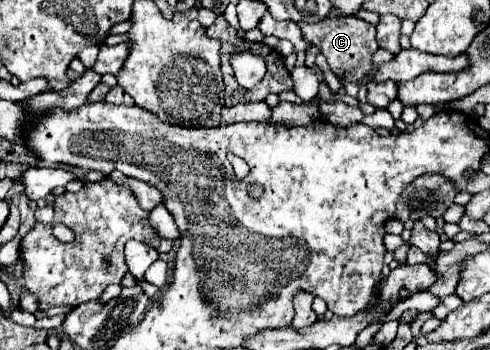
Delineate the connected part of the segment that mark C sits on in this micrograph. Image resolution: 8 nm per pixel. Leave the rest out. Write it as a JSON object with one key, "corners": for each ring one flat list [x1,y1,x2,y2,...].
{"corners":[[329,16,317,24,299,24,299,26,305,34,305,40,309,40,321,50,321,54,327,58,329,68,341,82,361,82,373,74,375,66,371,58,373,52,379,48,379,44,375,40,375,26,371,26,369,22,357,16,345,16,345,18]]}

